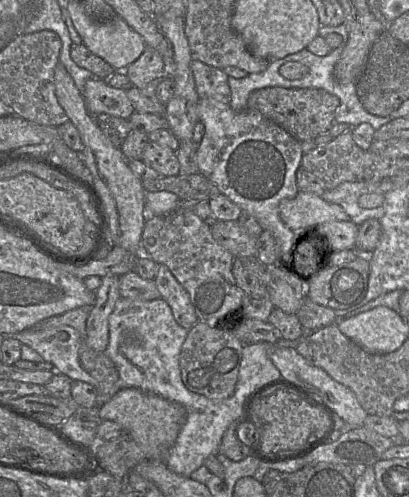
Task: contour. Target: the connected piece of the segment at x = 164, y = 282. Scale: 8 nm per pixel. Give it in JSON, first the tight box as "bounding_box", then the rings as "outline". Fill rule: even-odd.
{"bounding_box":[154,264,198,330],"outline":[[[158,264],[154,281],[161,298],[170,306],[176,322],[190,330],[198,322],[198,317],[187,291],[163,264]]]}

